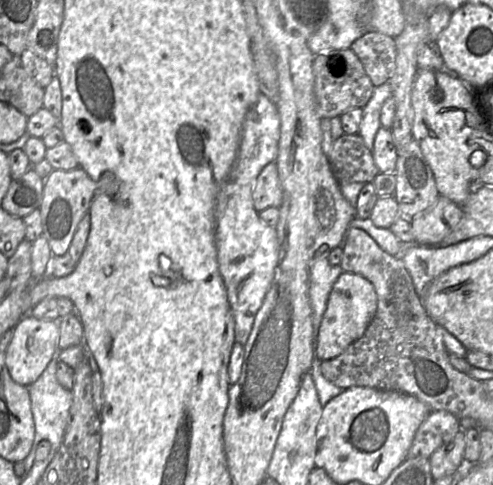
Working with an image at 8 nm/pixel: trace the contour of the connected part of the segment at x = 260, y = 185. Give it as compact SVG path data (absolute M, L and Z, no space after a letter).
M276 162L268 163L258 174L252 190L253 206L257 212L268 207L279 208L283 192L279 181Z

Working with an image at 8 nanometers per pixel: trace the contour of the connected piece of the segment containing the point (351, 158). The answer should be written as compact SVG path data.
M343 134L334 140L327 159L339 185L372 183L379 173L359 134Z

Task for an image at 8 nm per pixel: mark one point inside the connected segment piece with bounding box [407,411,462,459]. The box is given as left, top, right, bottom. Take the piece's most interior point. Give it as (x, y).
(439, 427)

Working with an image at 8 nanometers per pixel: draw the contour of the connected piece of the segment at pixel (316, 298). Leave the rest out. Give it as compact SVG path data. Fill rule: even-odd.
M326 257L318 258L310 266L309 299L312 309L314 343L327 307L331 289L335 281L343 272L340 265L331 265Z

